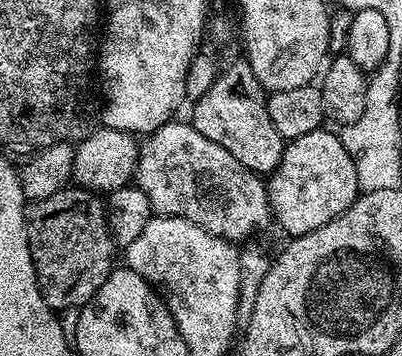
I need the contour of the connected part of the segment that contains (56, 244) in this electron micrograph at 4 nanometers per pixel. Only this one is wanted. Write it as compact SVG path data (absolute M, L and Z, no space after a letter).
M68 185L51 197L45 197L37 202L30 202L27 207L25 221L31 257L37 274L37 284L43 293L43 301L60 313L67 307L82 308L90 303L99 293L103 281L115 270L113 251L115 244L109 228L109 212L104 198L96 191L88 191L85 187Z

